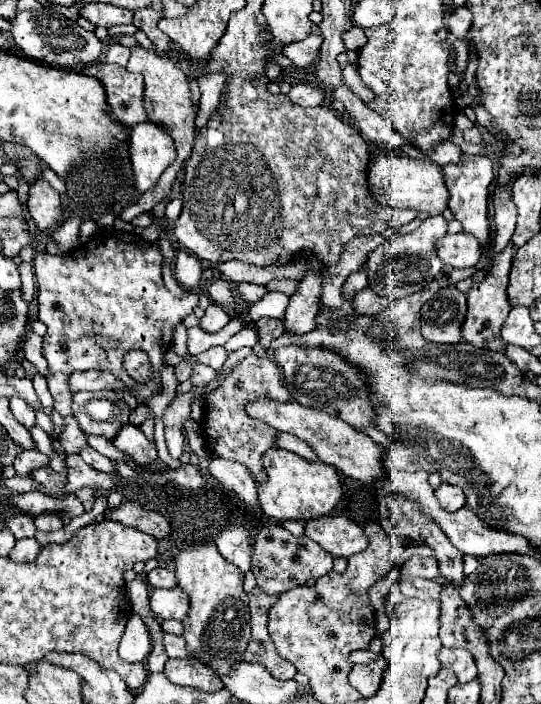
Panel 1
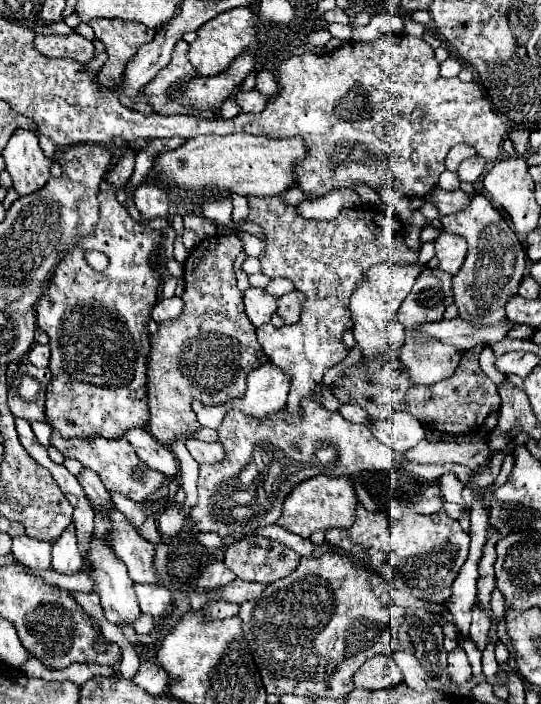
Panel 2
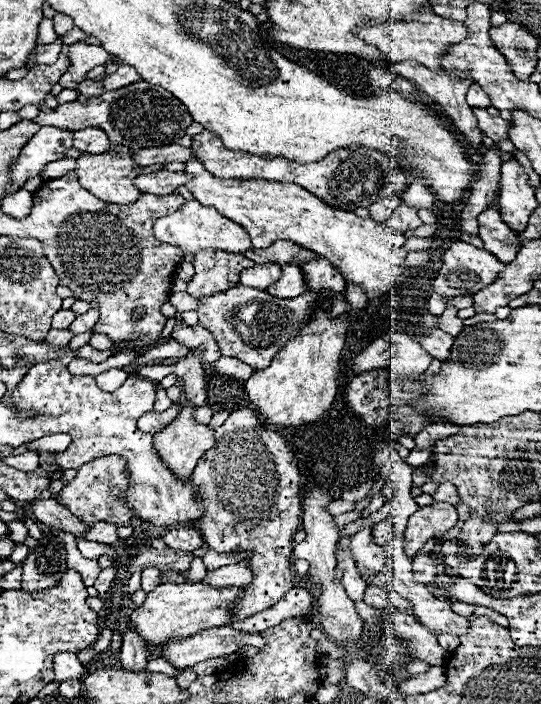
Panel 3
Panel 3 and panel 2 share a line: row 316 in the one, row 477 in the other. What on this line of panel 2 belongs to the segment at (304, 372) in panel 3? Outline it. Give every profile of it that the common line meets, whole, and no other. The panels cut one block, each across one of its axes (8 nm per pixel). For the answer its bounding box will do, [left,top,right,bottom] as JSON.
[278,476,358,538]

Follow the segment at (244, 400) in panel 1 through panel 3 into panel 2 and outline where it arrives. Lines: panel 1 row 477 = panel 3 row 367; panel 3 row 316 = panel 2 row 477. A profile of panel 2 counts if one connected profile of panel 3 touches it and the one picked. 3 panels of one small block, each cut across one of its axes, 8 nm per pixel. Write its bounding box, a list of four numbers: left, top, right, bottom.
[190,398,494,538]

